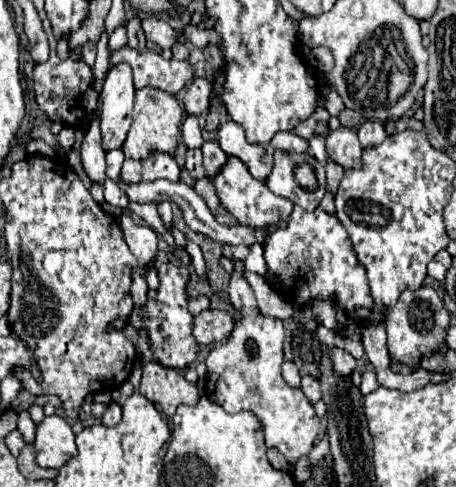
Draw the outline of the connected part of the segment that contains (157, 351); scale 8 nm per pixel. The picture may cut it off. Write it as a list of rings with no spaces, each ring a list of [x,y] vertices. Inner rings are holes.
[[[161,264],[159,270],[159,290],[149,292],[147,306],[133,310],[131,322],[135,328],[147,328],[153,344],[153,360],[167,368],[187,368],[197,358],[197,342],[191,334],[193,316],[187,312],[187,268],[177,268],[173,264]]]

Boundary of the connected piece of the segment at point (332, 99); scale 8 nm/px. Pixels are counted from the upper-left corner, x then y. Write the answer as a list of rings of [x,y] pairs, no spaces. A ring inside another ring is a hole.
[[[331,88],[331,92],[329,92],[329,96],[327,96],[325,108],[329,110],[329,114],[331,114],[331,116],[337,116],[337,114],[345,108],[345,106],[341,104],[341,98],[337,96],[337,92],[333,92],[333,88]]]

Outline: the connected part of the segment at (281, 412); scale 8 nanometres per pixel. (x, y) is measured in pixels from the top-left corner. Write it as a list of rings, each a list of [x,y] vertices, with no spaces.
[[[235,262],[235,272],[229,284],[231,304],[237,312],[235,328],[229,340],[213,348],[205,360],[207,364],[207,398],[223,406],[225,412],[247,410],[255,414],[261,422],[265,434],[265,446],[277,448],[289,464],[295,464],[299,458],[307,456],[313,450],[319,418],[313,412],[313,406],[303,396],[299,388],[291,388],[281,378],[283,364],[283,340],[285,328],[281,320],[267,318],[259,312],[255,294],[247,280],[241,278],[243,262]]]

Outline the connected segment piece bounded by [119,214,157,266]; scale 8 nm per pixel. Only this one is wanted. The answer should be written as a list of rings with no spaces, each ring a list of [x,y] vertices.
[[[123,214],[119,218],[119,224],[121,230],[125,232],[125,240],[131,252],[137,256],[137,260],[141,260],[143,266],[147,266],[157,252],[157,234],[149,226],[135,224],[129,214]]]

